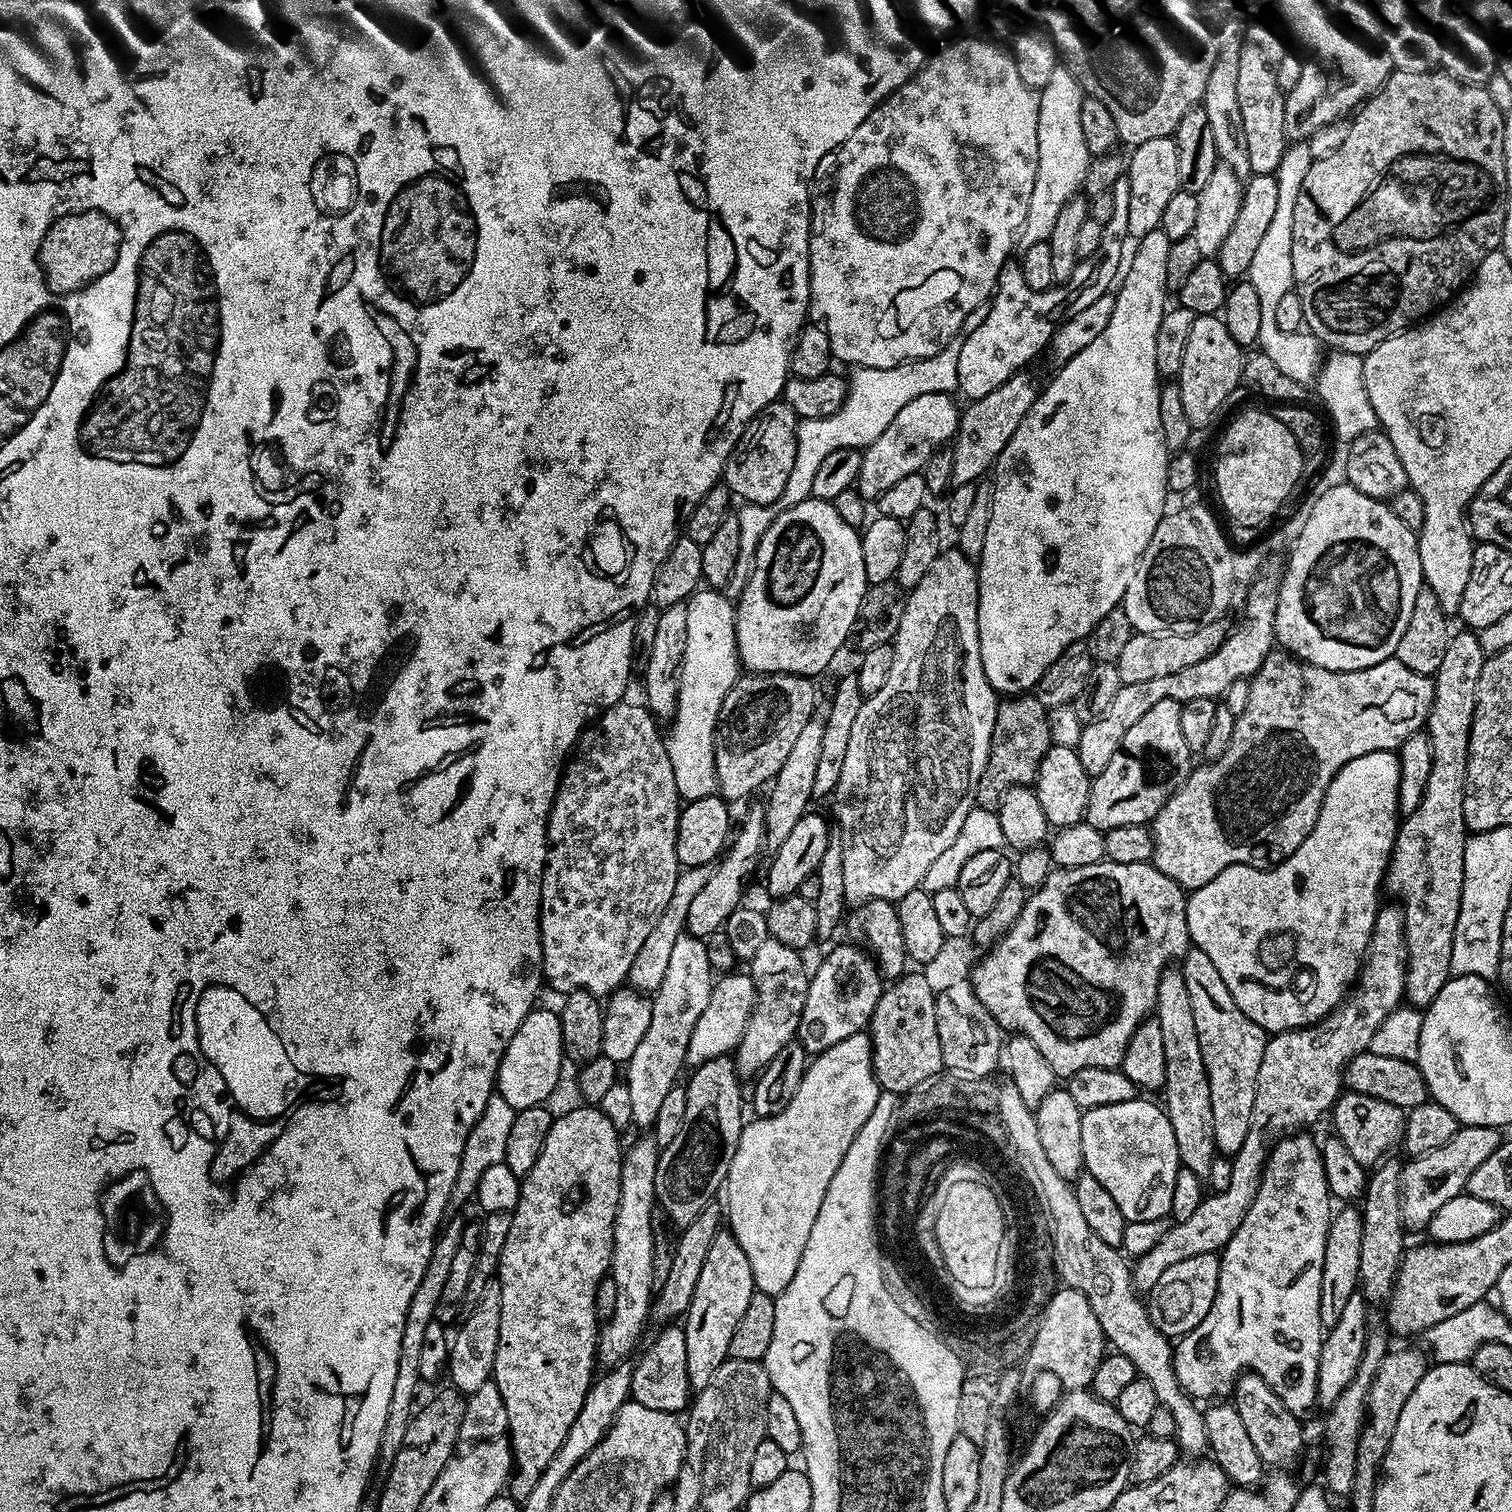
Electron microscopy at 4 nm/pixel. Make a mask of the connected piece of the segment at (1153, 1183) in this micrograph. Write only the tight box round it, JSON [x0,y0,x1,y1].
[1082,1098,1182,1222]

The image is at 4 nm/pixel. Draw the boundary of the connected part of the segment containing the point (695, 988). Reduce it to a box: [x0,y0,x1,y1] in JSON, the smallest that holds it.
[622,936,714,1130]

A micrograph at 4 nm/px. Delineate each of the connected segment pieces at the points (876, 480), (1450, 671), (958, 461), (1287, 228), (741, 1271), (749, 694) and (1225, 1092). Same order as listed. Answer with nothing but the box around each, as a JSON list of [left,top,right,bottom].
[[855,393,953,502],[1383,630,1486,1010],[950,370,1038,485],[1246,142,1314,298],[682,1230,756,1389],[714,672,816,802],[1178,946,1270,1158]]

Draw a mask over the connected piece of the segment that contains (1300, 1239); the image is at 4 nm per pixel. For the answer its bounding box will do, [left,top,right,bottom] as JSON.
[1172,1134,1334,1417]

